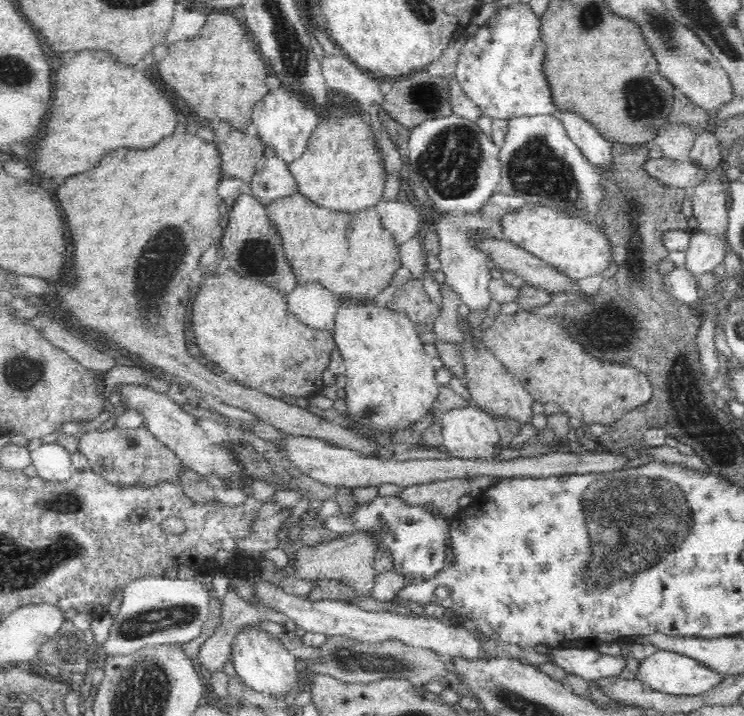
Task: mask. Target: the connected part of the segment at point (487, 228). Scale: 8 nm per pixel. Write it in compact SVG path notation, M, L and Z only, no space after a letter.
M479 210L472 213L447 213L440 224L435 227L439 235L439 259L441 270L446 275L446 281L468 306L470 311L484 311L488 309L493 300L489 291L490 268L488 260L490 255L477 246L486 237L493 237L496 232L501 231L501 222L496 218L488 218L486 214L480 214Z

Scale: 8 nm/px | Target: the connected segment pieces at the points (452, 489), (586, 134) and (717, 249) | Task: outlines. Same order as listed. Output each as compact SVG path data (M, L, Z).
M490 475L473 476L474 480L467 477L455 477L435 482L428 482L410 487L403 487L399 492L400 498L408 505L426 505L431 503L440 515L451 517L456 515L459 508L459 500L463 496L471 496L476 499L490 487L502 482L504 477Z
M560 110L556 116L563 123L568 137L596 168L606 168L612 164L612 143L604 139L582 114Z
M696 230L691 233L689 246L685 250L685 268L699 279L701 275L712 273L717 266L724 263L728 251L726 237L720 238L709 230Z

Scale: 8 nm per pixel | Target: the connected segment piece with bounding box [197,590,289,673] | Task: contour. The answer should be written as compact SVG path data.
M228 590L225 594L223 602L220 623L215 628L213 634L201 645L197 655L198 664L204 666L209 673L222 670L224 664L228 662L231 656L232 642L234 642L234 638L236 638L236 634L238 634L238 630L240 630L242 626L246 626L246 624L257 624L262 621L270 621L284 625L289 620L287 615L284 615L284 613L272 607L268 607L268 605L260 601L260 599L256 599L254 604L248 604L246 600L243 600L231 590Z

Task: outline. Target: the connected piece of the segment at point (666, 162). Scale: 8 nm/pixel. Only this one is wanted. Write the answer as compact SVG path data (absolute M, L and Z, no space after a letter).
M664 156L651 158L644 163L644 168L654 178L663 182L666 186L684 188L690 190L698 186L700 182L711 178L711 174L705 166L697 164L691 158L678 158L672 160Z

